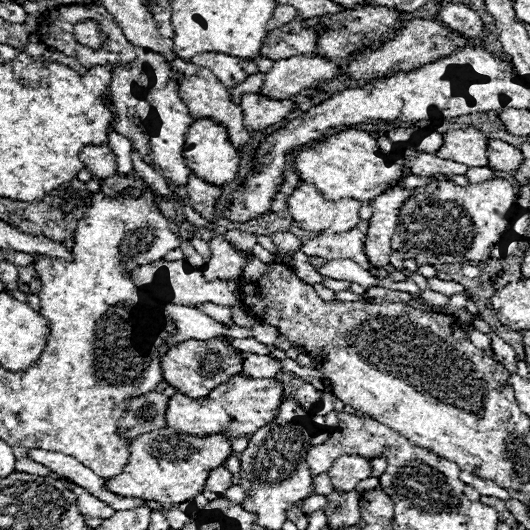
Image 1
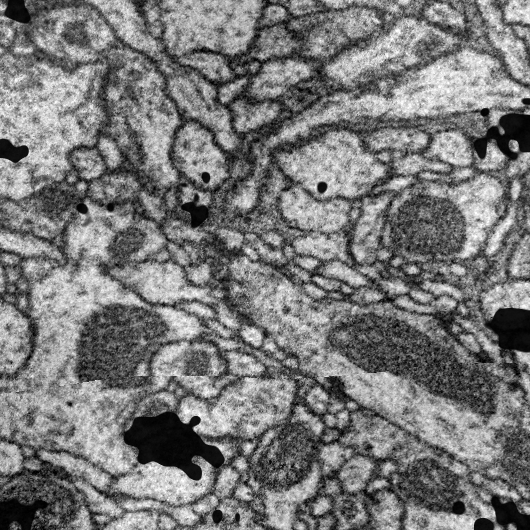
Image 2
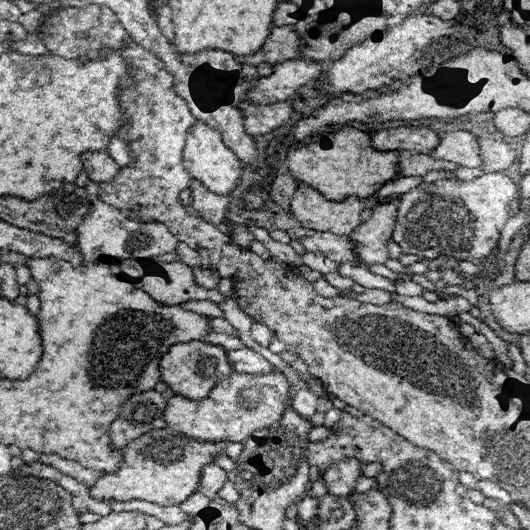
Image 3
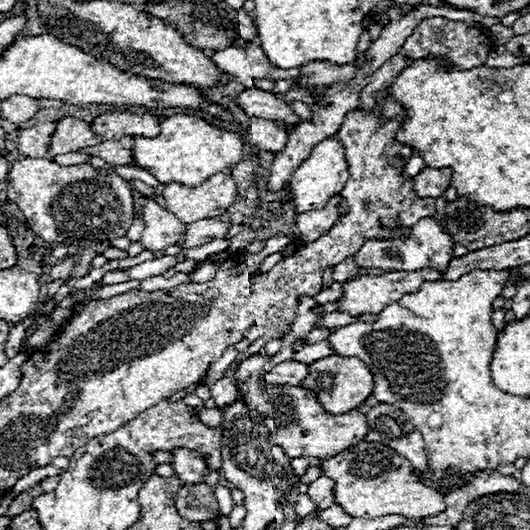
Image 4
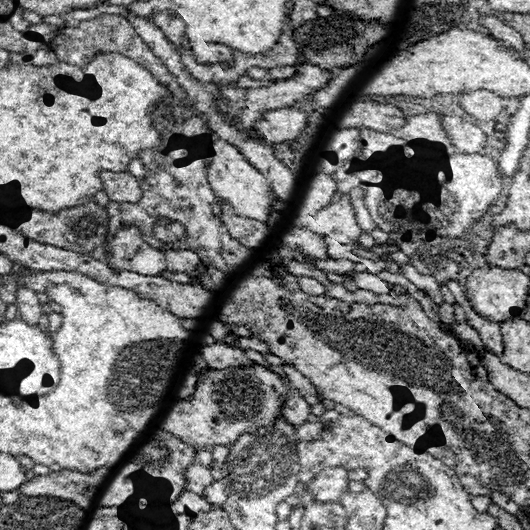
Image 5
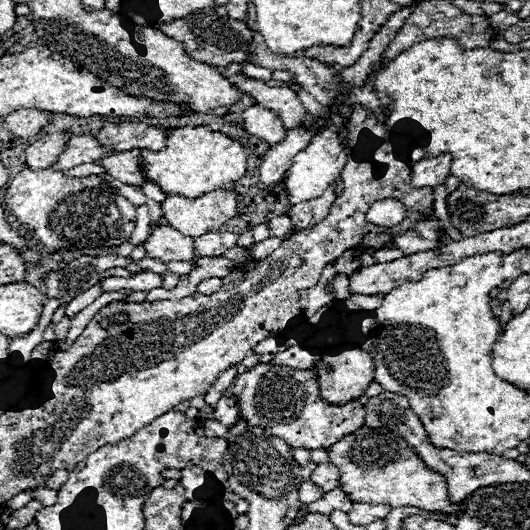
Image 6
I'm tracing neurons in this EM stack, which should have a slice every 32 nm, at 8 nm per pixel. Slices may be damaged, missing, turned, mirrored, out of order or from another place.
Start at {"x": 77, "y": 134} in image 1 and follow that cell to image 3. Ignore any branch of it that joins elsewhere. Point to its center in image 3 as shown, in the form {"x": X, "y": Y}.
{"x": 16, "y": 127}

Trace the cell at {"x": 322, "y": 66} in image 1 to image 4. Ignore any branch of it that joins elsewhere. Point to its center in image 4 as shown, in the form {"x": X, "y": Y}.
{"x": 233, "y": 61}

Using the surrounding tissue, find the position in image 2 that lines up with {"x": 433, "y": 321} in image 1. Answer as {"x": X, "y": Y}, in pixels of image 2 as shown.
{"x": 422, "y": 321}

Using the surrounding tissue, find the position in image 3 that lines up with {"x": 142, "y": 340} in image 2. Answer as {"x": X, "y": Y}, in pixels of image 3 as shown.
{"x": 153, "y": 340}

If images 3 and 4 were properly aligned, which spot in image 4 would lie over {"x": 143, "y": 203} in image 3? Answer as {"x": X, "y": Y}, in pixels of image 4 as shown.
{"x": 388, "y": 216}

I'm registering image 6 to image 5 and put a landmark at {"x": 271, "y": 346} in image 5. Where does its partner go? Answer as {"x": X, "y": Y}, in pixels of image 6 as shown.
{"x": 248, "y": 346}

